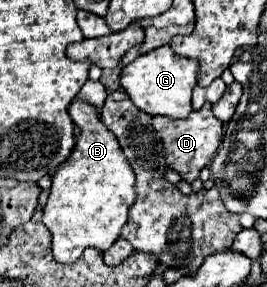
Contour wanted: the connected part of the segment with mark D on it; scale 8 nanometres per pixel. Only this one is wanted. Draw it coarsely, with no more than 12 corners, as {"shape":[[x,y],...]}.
{"shape":[[203,105],[187,119],[155,117],[167,165],[199,179],[223,139]]}

